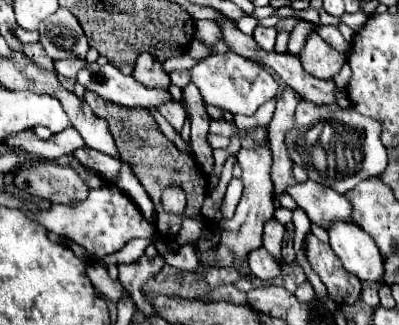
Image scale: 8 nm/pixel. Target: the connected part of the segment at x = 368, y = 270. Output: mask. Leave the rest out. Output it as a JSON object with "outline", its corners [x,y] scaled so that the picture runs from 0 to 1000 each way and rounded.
{"outline":[[[845,677],[825,689],[825,751],[855,794],[860,818],[900,849],[900,862],[955,862],[960,855],[960,788],[940,738],[890,683]]]}

